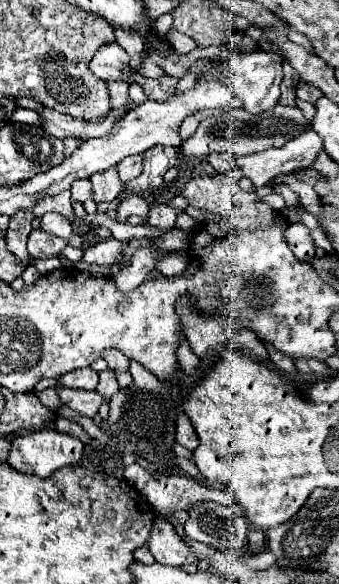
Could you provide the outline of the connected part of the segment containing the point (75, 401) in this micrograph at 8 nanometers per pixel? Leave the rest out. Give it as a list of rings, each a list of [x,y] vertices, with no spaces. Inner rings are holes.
[[[60,388],[60,398],[66,406],[70,406],[72,410],[78,410],[80,414],[94,418],[98,414],[98,408],[108,402],[102,394],[98,394],[96,390],[74,390],[74,388]]]

